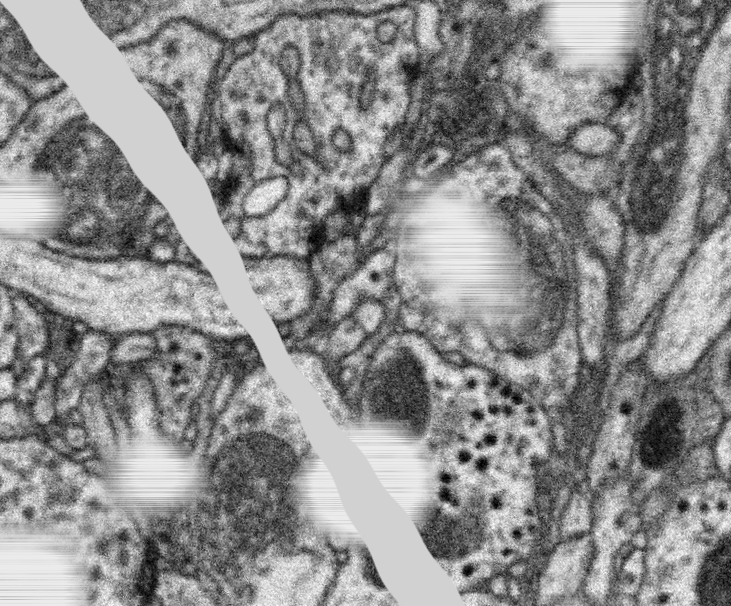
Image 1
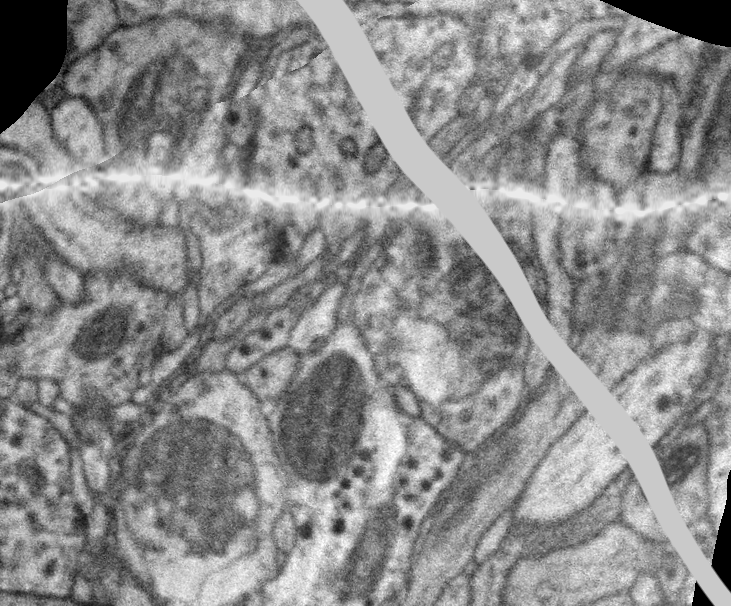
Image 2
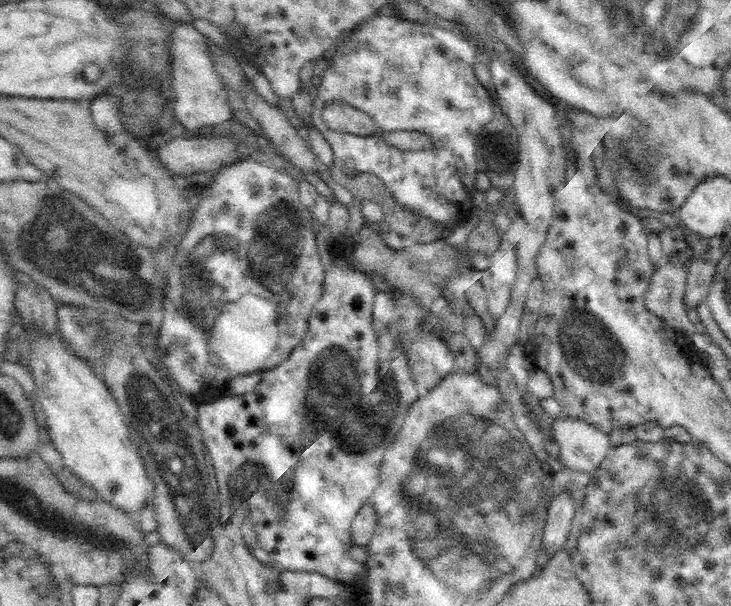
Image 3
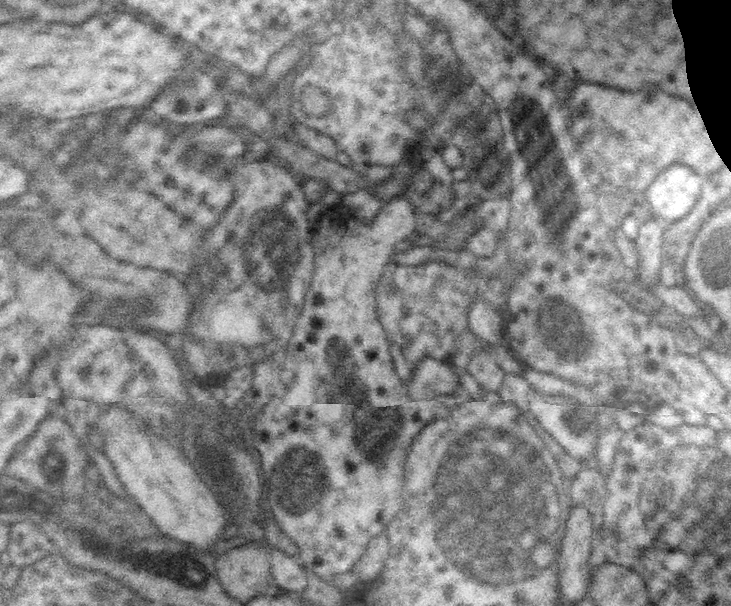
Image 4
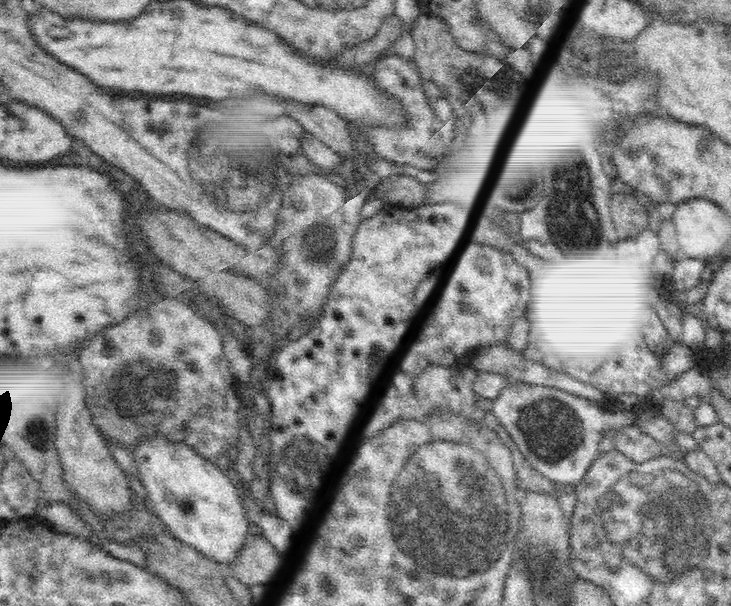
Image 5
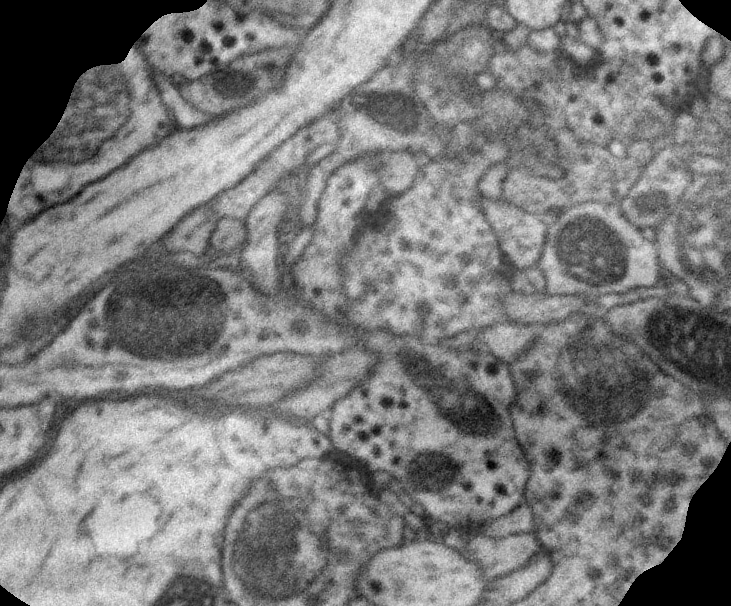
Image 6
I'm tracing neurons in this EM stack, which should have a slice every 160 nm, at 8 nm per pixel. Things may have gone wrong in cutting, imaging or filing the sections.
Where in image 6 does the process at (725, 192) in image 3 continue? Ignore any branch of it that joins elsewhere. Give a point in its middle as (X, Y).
(536, 1)

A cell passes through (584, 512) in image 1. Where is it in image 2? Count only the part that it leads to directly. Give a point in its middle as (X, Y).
(451, 602)

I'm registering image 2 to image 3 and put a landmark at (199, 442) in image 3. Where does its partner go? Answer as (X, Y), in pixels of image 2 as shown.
(447, 478)

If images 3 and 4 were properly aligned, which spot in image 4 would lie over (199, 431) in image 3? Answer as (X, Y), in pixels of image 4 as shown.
(241, 436)

